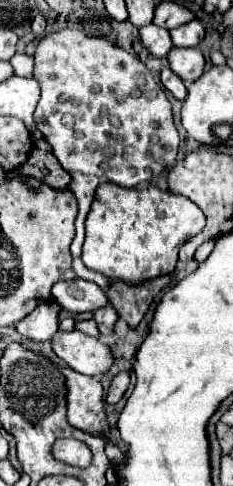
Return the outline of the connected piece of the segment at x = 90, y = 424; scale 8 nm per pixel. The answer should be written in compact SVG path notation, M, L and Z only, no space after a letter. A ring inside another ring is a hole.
M70 368L64 370L64 376L68 380L68 422L92 436L102 436L104 440L118 444L118 440L110 432L110 424L106 420L104 410L104 390L98 378L84 376L78 372L72 372Z

